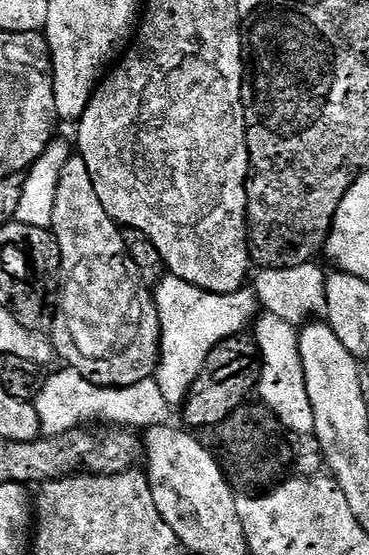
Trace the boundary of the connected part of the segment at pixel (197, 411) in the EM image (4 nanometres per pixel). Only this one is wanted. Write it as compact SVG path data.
M235 334L233 337L225 339L221 344L217 344L213 348L213 352L209 352L197 380L187 394L186 402L181 407L183 418L188 422L186 425L188 427L211 426L211 428L218 428L238 406L244 405L250 399L247 397L253 394L253 391L258 387L259 374L262 371L263 359L259 356L259 345L255 343L254 337Z

